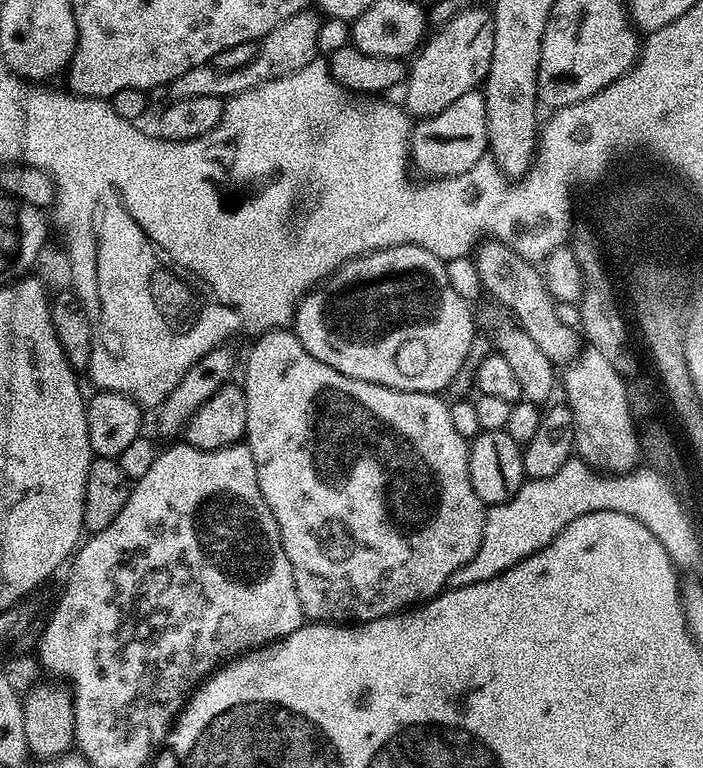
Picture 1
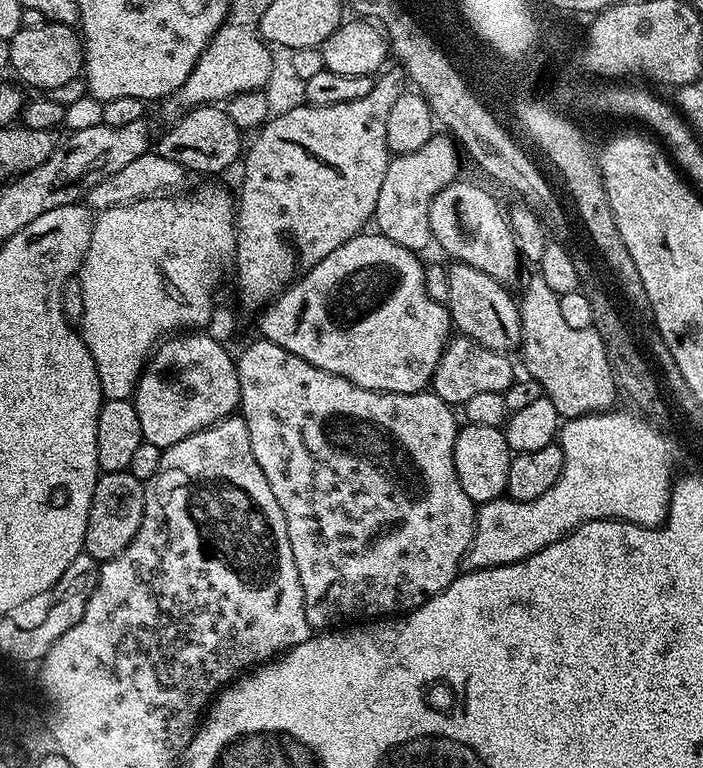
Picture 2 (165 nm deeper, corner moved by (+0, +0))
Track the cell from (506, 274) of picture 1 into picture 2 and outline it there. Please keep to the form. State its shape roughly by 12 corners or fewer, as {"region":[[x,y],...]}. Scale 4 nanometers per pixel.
{"region":[[465,178],[430,202],[435,247],[505,286],[522,261],[507,217]]}

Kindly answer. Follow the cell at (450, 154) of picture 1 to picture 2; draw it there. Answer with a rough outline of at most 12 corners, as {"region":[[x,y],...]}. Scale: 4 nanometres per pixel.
{"region":[[447,135],[393,155],[375,231],[417,254],[434,194],[461,175]]}

